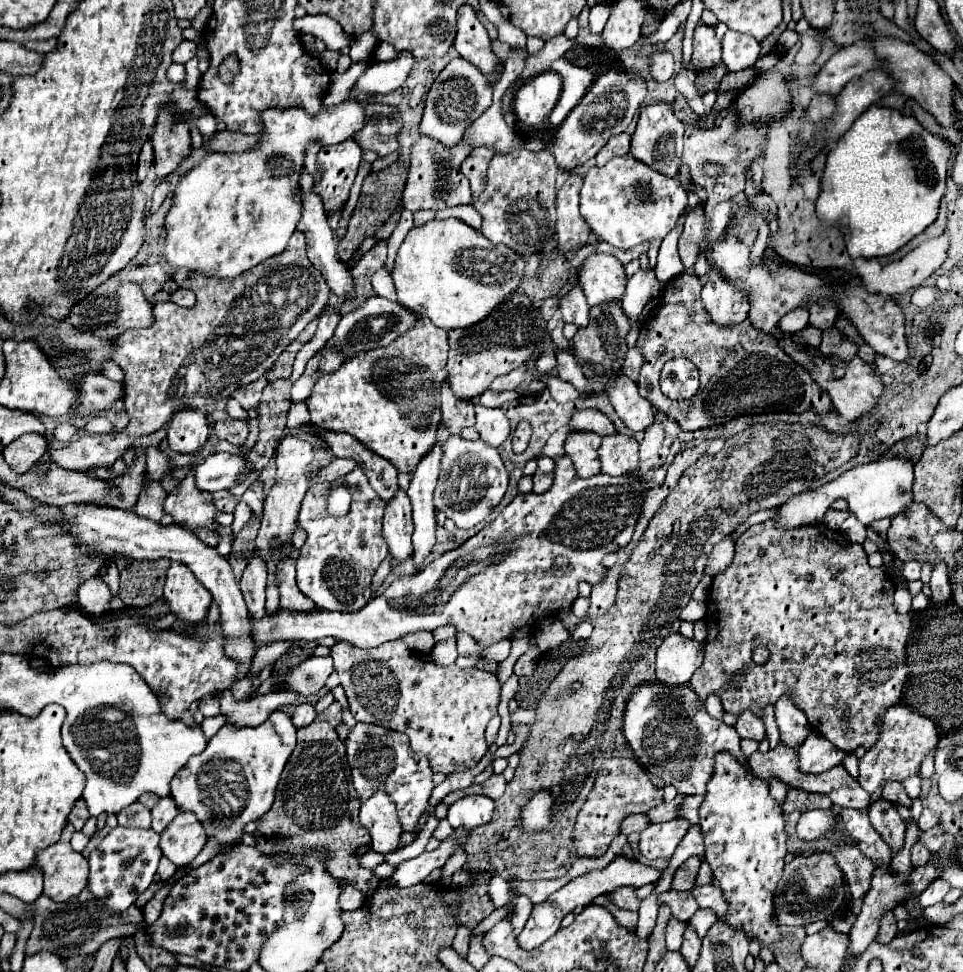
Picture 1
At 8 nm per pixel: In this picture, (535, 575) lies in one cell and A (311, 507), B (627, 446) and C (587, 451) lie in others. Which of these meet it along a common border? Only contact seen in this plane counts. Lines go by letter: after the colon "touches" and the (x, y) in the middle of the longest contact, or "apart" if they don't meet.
A: touches (344, 611)
B: touches (617, 476)
C: touches (577, 472)

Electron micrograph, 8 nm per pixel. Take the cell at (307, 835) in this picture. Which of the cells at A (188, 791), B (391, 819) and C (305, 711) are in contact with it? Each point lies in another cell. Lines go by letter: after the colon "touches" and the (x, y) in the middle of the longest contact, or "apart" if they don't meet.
A: touches (280, 776)
B: touches (363, 825)
C: touches (307, 725)

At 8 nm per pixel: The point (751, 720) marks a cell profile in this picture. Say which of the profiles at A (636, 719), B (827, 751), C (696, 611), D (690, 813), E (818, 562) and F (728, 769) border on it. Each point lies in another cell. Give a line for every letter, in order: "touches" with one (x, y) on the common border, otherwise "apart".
A: touches (737, 733)
B: apart
C: apart
D: apart
E: touches (750, 711)
F: apart

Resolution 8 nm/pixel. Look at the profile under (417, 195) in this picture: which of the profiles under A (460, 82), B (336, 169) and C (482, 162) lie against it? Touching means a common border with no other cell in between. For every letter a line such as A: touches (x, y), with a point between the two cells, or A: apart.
A: touches (435, 139)
B: apart
C: touches (466, 181)

